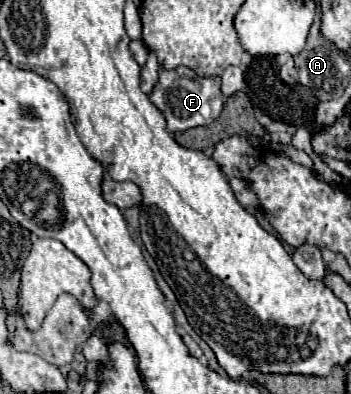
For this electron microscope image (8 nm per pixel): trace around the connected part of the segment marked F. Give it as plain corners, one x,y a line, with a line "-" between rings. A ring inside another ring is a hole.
177,66
175,70
159,68
159,80
149,94
149,100
161,110
167,120
167,132
181,132
195,126
211,124
221,108
223,108
223,94
221,94
221,78
199,78
195,70
187,70
187,66

